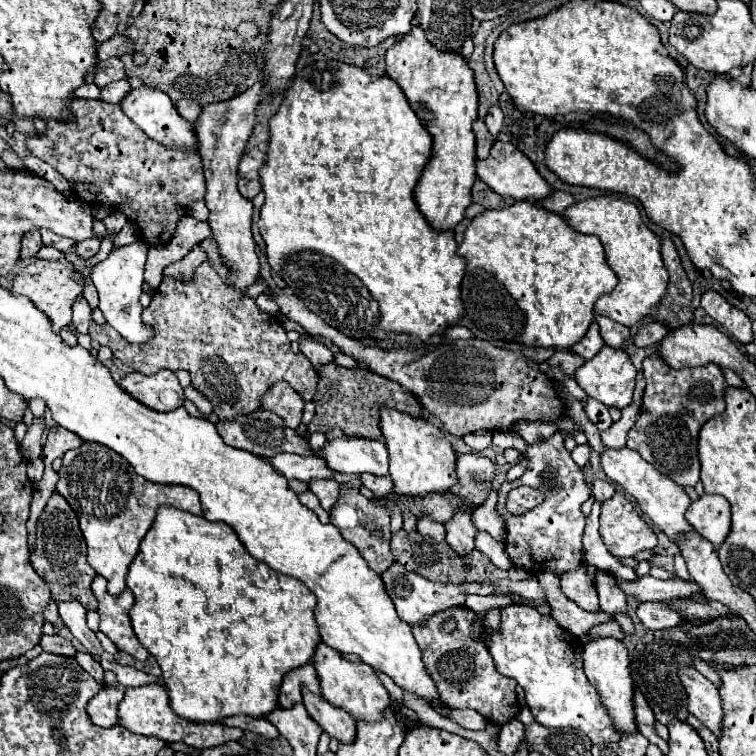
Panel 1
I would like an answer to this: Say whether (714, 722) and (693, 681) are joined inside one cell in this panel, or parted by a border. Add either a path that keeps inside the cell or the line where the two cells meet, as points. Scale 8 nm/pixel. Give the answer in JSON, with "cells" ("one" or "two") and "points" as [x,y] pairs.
{"cells":"one","points":[[711,702]]}

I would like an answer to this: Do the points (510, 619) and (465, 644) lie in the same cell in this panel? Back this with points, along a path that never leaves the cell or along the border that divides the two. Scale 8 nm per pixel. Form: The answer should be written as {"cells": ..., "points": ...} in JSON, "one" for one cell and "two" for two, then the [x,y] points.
{"cells":"two","points":[[500,607],[500,628],[497,631],[492,631],[488,637],[489,652],[493,657],[495,668],[501,674],[515,680],[518,685]]}

